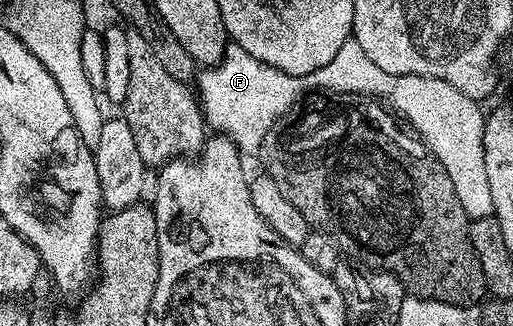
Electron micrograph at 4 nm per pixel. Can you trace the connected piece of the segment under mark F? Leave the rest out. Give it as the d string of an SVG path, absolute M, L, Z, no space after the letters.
M353 38L348 42L344 42L344 46L340 46L340 51L337 52L336 58L332 58L332 62L328 62L328 66L324 66L307 76L284 74L280 70L276 70L272 66L252 58L252 54L244 51L239 44L230 42L227 43L226 52L222 55L222 60L218 64L207 67L197 73L197 84L196 95L200 101L202 114L207 125L214 126L214 124L219 124L222 127L219 129L229 136L230 141L237 146L238 151L246 158L250 158L250 156L257 157L262 151L264 134L268 134L270 127L295 102L301 101L303 97L313 93L315 90L352 92L361 94L366 98L383 98L382 96L387 96L391 104L389 104L389 107L403 121L406 119L411 124L409 127L421 137L431 154L448 170L448 178L452 178L452 186L456 186L456 198L460 198L460 206L464 206L467 216L471 220L475 220L476 218L494 215L492 190L488 186L488 166L484 162L486 151L482 145L487 113L478 109L481 108L479 101L468 98L459 88L444 82L440 78L388 74L388 70L380 70L380 66L376 66L376 62L372 62L372 58L368 58L368 54L364 54L363 48L360 47L360 42L356 42Z

